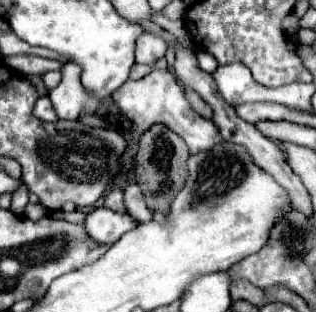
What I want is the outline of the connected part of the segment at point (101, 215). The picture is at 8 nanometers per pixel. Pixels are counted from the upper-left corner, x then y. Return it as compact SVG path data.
M99 206L85 218L85 230L91 238L105 244L115 244L125 232L133 230L139 224L131 214L113 212L107 206Z

